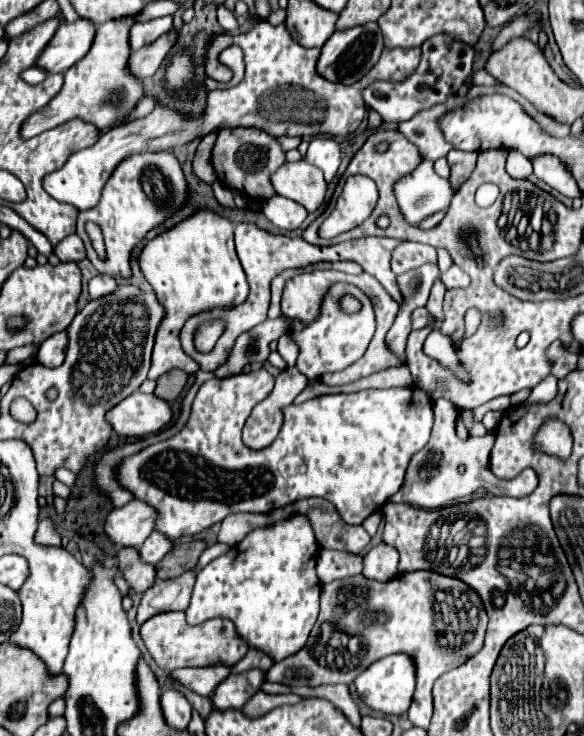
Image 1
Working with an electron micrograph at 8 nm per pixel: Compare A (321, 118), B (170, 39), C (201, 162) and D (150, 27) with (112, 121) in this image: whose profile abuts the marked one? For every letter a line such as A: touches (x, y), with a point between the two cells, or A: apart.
A: touches (112, 129)
B: touches (130, 70)
C: apart
D: touches (129, 36)

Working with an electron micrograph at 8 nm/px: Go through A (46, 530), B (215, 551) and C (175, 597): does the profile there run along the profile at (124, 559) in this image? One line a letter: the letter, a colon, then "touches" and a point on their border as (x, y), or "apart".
A: apart
B: apart
C: touches (149, 587)

